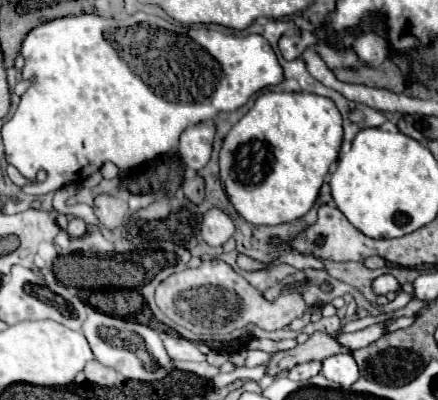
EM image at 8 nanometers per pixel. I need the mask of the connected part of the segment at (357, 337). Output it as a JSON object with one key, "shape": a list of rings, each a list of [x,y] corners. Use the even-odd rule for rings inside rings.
{"shape":[[[387,319],[387,321],[381,321],[381,323],[375,323],[371,327],[365,327],[361,331],[355,331],[355,333],[345,333],[345,335],[339,335],[339,341],[349,347],[351,351],[355,349],[361,349],[361,347],[367,347],[369,343],[377,341],[381,335],[383,335],[383,329],[393,323],[395,319]]]}

